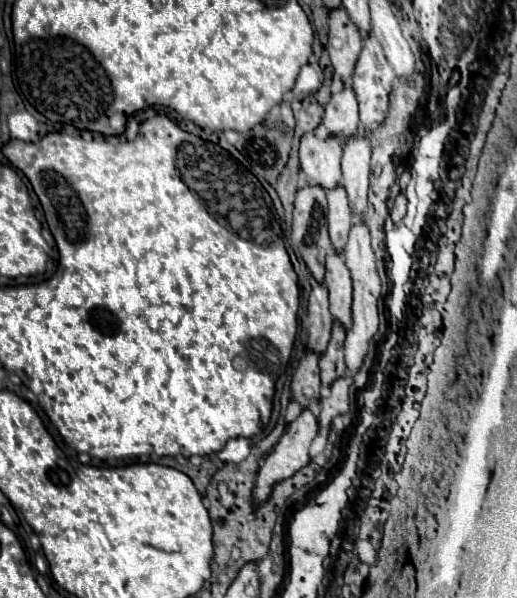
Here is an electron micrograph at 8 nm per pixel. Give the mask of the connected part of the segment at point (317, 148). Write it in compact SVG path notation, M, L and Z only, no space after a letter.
M305 133L301 137L299 157L305 173L305 183L331 189L341 181L341 155L343 145L337 135Z

